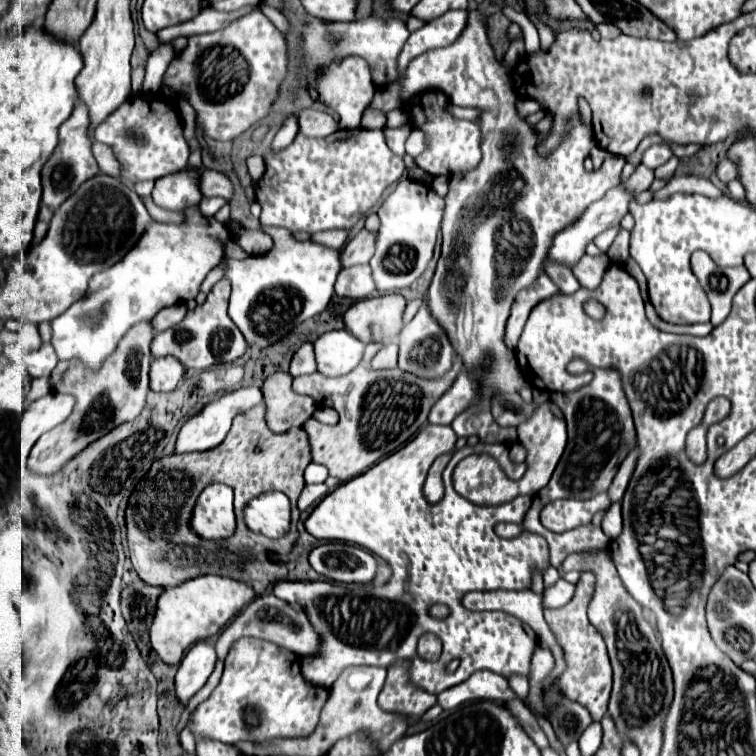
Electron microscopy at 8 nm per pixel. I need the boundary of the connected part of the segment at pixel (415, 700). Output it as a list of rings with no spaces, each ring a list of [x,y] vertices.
[[[398,663],[388,669],[384,689],[380,691],[378,705],[388,713],[408,717],[412,723],[424,715],[426,709],[436,705],[436,695],[414,687],[408,679],[406,665]]]

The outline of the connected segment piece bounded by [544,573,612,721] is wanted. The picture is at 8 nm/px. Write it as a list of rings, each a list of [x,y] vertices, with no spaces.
[[[582,573],[576,583],[576,593],[572,601],[564,605],[562,609],[544,611],[544,617],[552,633],[556,633],[560,647],[564,649],[566,669],[556,679],[556,687],[560,689],[560,693],[564,693],[564,697],[586,707],[594,721],[600,721],[608,709],[608,699],[612,691],[612,667],[610,667],[610,659],[608,659],[602,635],[592,627],[592,623],[586,617],[586,609],[592,599],[592,593],[594,593],[594,575]]]

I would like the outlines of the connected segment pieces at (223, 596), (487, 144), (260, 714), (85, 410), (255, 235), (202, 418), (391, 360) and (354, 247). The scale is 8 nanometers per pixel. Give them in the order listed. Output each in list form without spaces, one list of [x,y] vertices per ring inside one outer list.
[[[200,575],[176,587],[168,587],[160,593],[156,603],[156,615],[148,629],[150,645],[166,665],[178,665],[190,645],[204,639],[214,639],[220,629],[252,599],[254,591],[246,583],[220,575]]]
[[[470,9],[470,11],[468,11],[468,25],[464,27],[464,33],[460,33],[460,41],[454,41],[452,45],[446,45],[446,47],[440,47],[440,49],[430,49],[430,51],[422,53],[420,57],[412,59],[412,63],[408,63],[408,71],[404,71],[404,77],[402,77],[402,79],[396,79],[392,85],[388,85],[388,89],[378,89],[378,91],[376,91],[374,101],[372,101],[372,107],[374,107],[374,109],[380,109],[380,111],[384,111],[384,113],[388,113],[388,111],[392,111],[392,109],[402,107],[402,105],[404,105],[404,97],[412,97],[412,93],[424,93],[426,89],[442,89],[444,93],[448,93],[448,99],[450,99],[454,105],[478,109],[478,111],[480,111],[480,131],[482,131],[482,139],[480,139],[482,159],[480,159],[480,165],[478,165],[476,169],[468,171],[468,173],[460,173],[458,177],[454,175],[454,177],[450,179],[450,191],[448,191],[448,195],[446,195],[446,199],[444,199],[444,201],[446,201],[446,209],[444,209],[444,219],[442,219],[442,235],[444,235],[442,255],[440,255],[440,259],[438,259],[436,273],[434,273],[432,283],[430,283],[430,287],[428,287],[428,301],[426,301],[428,311],[432,313],[432,317],[436,317],[436,321],[440,323],[440,327],[448,333],[448,339],[452,341],[452,347],[454,347],[456,355],[462,359],[464,367],[466,367],[468,371],[476,371],[477,369],[484,371],[484,375],[480,377],[481,388],[477,404],[468,407],[466,411],[462,411],[462,413],[452,421],[452,429],[454,429],[454,433],[456,433],[458,437],[476,435],[476,437],[480,437],[480,441],[484,441],[484,443],[512,443],[512,441],[516,441],[516,433],[510,433],[510,429],[498,427],[496,421],[492,419],[492,413],[490,413],[490,400],[493,395],[496,395],[496,393],[520,392],[520,389],[527,384],[523,373],[520,373],[520,367],[518,367],[518,363],[516,363],[512,351],[504,345],[504,325],[506,325],[506,321],[508,321],[510,305],[512,305],[512,301],[514,301],[514,297],[516,297],[516,293],[518,293],[520,289],[530,287],[532,281],[536,281],[536,277],[540,277],[540,273],[542,273],[540,265],[544,265],[544,253],[548,253],[548,245],[552,245],[552,237],[556,237],[556,233],[560,233],[560,229],[566,229],[568,225],[572,225],[572,221],[576,221],[576,217],[580,217],[580,213],[584,213],[584,209],[586,209],[590,203],[598,201],[600,197],[604,197],[604,193],[606,193],[608,189],[612,189],[614,185],[620,183],[620,171],[622,171],[624,163],[626,163],[626,159],[624,159],[624,157],[616,157],[616,155],[608,155],[606,161],[604,161],[604,165],[602,165],[602,169],[588,173],[588,171],[584,169],[584,159],[586,159],[586,155],[590,153],[590,149],[594,147],[594,135],[592,135],[592,131],[580,121],[580,115],[576,115],[576,117],[572,119],[572,131],[568,133],[568,137],[562,141],[562,145],[560,145],[550,157],[544,159],[544,157],[538,155],[536,145],[538,145],[540,137],[534,133],[534,129],[532,129],[524,119],[518,117],[518,113],[516,113],[516,109],[514,109],[514,105],[512,105],[512,79],[510,79],[510,71],[506,71],[506,69],[494,59],[492,47],[490,47],[488,37],[486,37],[486,15],[484,15],[480,9]]]
[[[242,637],[228,651],[222,679],[218,687],[212,691],[212,695],[204,703],[198,705],[190,729],[196,739],[208,737],[208,739],[216,739],[228,745],[236,741],[264,743],[264,741],[284,739],[284,737],[308,737],[308,733],[316,729],[320,711],[326,701],[328,701],[328,689],[316,687],[304,681],[304,677],[300,675],[300,661],[296,653],[284,647],[278,647],[270,641],[260,641],[256,637]]]
[[[140,321],[140,325],[134,325],[134,329],[128,329],[124,339],[120,339],[120,345],[116,347],[116,353],[98,371],[84,369],[80,361],[60,361],[56,369],[52,371],[52,389],[58,393],[70,393],[76,397],[74,411],[70,417],[54,427],[52,431],[44,433],[36,445],[32,447],[32,453],[28,457],[28,469],[38,473],[54,473],[64,467],[74,455],[80,453],[88,443],[100,439],[106,435],[112,427],[132,421],[140,415],[140,411],[146,405],[146,393],[148,393],[148,369],[150,369],[150,343],[154,339],[154,327],[150,321]]]
[[[242,229],[242,231],[238,233],[236,241],[238,241],[238,245],[240,245],[246,253],[250,253],[250,255],[268,253],[268,251],[272,249],[272,245],[274,245],[272,237],[266,235],[266,233],[262,233],[260,229],[256,229],[256,231],[252,231],[252,229]]]
[[[240,387],[234,391],[224,393],[222,397],[214,399],[212,403],[208,403],[200,413],[196,413],[194,417],[190,417],[182,429],[178,431],[178,439],[176,439],[176,453],[190,453],[190,451],[206,451],[206,449],[214,449],[216,445],[220,445],[220,441],[224,441],[232,419],[238,413],[244,413],[248,409],[252,409],[254,405],[262,403],[262,391],[258,387]]]
[[[384,345],[372,359],[372,369],[392,369],[398,361],[398,345]]]
[[[362,229],[354,239],[350,239],[342,249],[342,267],[368,263],[376,249],[376,237],[378,237],[376,231]]]

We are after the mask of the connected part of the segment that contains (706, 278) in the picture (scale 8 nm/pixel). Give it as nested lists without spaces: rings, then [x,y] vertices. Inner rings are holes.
[[[702,251],[692,255],[694,273],[700,279],[704,291],[708,293],[712,305],[712,325],[720,325],[732,307],[732,297],[736,291],[750,279],[750,273],[744,265],[740,267],[716,267],[710,257]]]

